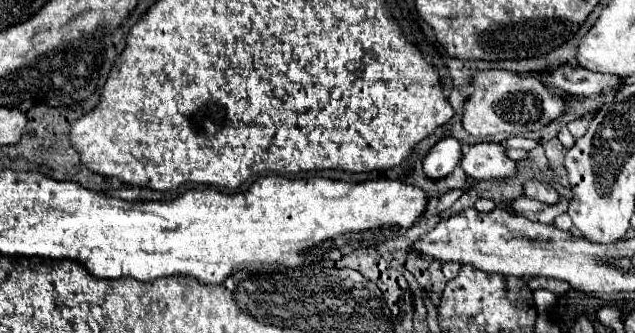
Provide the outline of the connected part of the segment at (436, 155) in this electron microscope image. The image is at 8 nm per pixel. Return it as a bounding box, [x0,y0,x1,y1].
[422,137,462,179]

